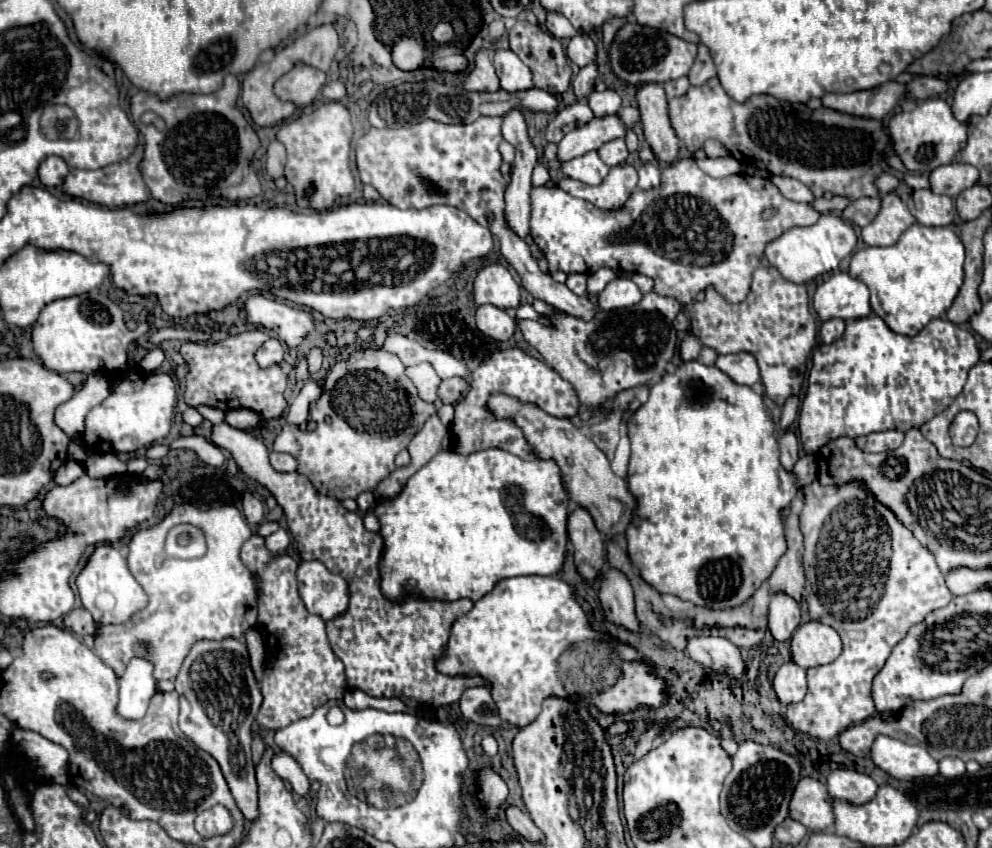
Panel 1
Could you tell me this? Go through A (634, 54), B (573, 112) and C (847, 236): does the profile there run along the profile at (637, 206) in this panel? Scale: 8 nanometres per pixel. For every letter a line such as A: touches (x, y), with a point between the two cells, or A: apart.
A: apart
B: apart
C: touches (784, 231)

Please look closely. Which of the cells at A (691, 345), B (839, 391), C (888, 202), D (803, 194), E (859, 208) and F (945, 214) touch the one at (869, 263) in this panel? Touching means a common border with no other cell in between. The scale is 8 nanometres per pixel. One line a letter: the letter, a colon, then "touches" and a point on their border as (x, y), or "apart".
A: apart
B: touches (902, 333)
C: touches (895, 242)
D: apart
E: apart
F: touches (933, 225)

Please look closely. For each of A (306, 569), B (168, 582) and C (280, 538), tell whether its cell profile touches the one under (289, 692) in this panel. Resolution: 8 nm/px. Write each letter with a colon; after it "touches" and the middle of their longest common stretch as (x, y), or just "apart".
A: touches (301, 597)
B: touches (252, 574)
C: touches (270, 551)

